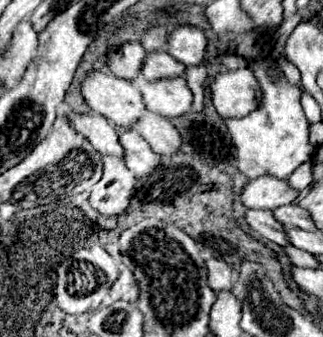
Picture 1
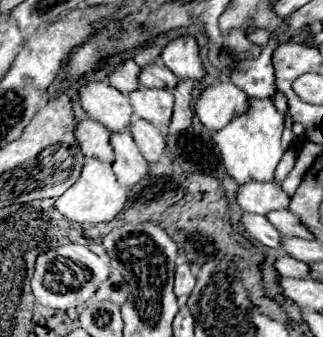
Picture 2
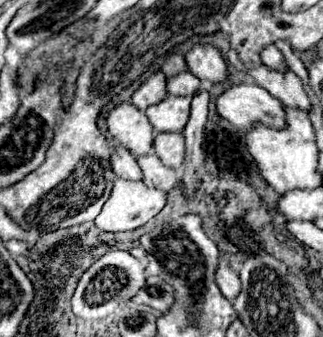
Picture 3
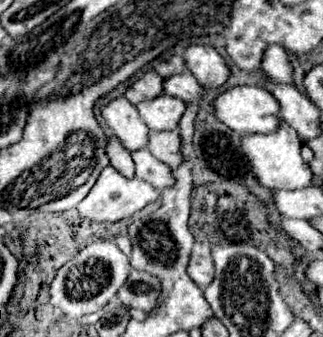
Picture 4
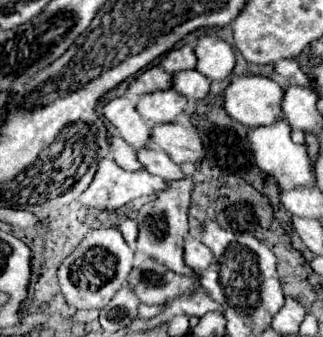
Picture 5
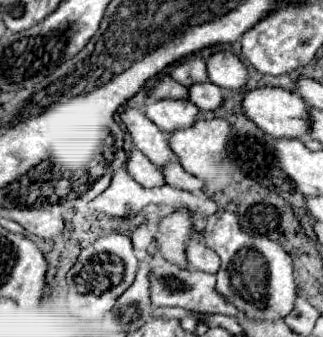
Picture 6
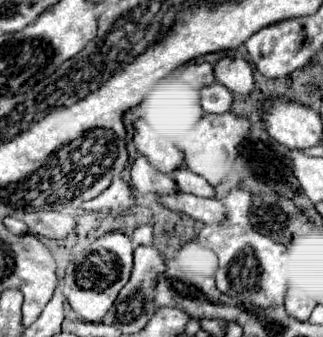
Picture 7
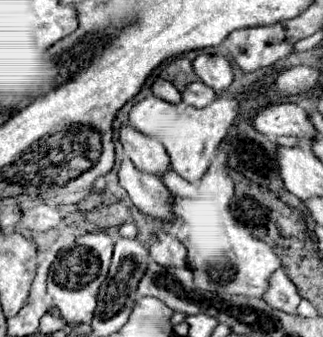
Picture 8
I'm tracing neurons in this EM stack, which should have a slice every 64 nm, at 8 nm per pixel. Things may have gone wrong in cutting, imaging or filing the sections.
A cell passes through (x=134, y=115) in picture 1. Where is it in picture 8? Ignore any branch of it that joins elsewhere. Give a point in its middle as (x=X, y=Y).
(x=148, y=154)

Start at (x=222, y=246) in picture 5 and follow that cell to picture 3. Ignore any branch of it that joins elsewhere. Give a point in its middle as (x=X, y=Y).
(x=269, y=308)

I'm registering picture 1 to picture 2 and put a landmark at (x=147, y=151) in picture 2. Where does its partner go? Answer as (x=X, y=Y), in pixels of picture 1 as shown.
(x=165, y=146)

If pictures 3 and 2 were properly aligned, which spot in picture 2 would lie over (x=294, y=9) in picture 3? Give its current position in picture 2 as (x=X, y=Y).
(x=283, y=8)

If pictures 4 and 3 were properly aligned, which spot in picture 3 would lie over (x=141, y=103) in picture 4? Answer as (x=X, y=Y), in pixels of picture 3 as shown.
(x=150, y=109)

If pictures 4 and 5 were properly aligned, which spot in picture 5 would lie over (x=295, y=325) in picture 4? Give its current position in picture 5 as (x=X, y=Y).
(x=291, y=314)

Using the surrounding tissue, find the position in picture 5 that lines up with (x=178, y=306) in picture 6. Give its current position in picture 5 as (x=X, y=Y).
(x=170, y=300)

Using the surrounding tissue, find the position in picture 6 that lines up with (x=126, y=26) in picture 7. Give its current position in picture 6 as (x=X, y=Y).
(x=127, y=21)

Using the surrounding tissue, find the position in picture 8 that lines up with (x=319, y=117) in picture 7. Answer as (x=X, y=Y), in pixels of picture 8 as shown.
(x=294, y=106)

